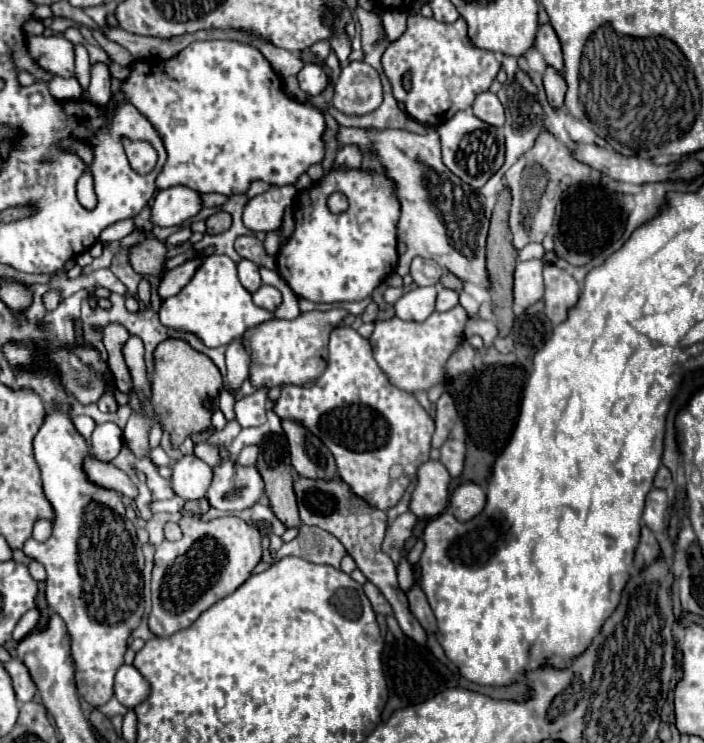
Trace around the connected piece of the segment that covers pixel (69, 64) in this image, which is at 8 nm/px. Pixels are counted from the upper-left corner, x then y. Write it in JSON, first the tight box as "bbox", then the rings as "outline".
{"bbox":[27,36,73,78],"outline":[[[33,36],[27,40],[27,52],[49,74],[61,78],[73,76],[73,44],[63,36]]]}

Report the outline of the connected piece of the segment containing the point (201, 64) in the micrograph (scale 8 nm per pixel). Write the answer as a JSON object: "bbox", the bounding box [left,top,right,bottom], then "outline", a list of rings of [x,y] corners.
{"bbox":[113,40,325,196],"outline":[[[207,40],[207,42],[191,42],[185,50],[181,50],[177,56],[169,58],[169,60],[137,60],[131,68],[131,74],[129,78],[121,84],[121,92],[119,94],[113,94],[113,106],[119,106],[123,102],[129,100],[129,104],[133,104],[149,122],[151,126],[157,130],[157,134],[161,136],[163,140],[163,146],[167,150],[167,162],[161,170],[161,174],[157,176],[157,188],[163,190],[163,188],[169,188],[169,186],[177,186],[177,184],[183,184],[183,186],[189,186],[201,194],[205,192],[217,192],[217,194],[225,194],[225,196],[231,196],[231,194],[245,194],[249,184],[255,182],[255,180],[263,180],[267,184],[273,184],[273,186],[287,186],[287,184],[295,184],[297,178],[315,162],[321,162],[323,160],[323,154],[325,154],[325,142],[323,142],[323,134],[325,134],[325,118],[321,114],[321,110],[313,108],[313,106],[305,106],[297,100],[291,100],[285,90],[283,90],[283,82],[281,82],[281,76],[271,68],[269,60],[251,44],[241,44],[241,42],[235,42],[235,40]]]}

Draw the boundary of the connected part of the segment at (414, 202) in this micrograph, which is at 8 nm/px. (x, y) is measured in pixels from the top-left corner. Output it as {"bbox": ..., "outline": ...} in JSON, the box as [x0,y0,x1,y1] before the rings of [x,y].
{"bbox":[339,128,491,290],"outline":[[[341,128],[339,144],[357,144],[361,150],[375,150],[387,176],[397,186],[401,202],[401,220],[397,224],[397,238],[407,244],[407,252],[399,256],[397,274],[405,276],[415,256],[431,258],[439,266],[463,282],[473,282],[479,288],[489,290],[487,266],[485,266],[485,240],[491,210],[485,208],[477,192],[457,178],[443,162],[439,148],[439,134],[431,128],[429,134],[411,134],[405,130],[359,130]]]}

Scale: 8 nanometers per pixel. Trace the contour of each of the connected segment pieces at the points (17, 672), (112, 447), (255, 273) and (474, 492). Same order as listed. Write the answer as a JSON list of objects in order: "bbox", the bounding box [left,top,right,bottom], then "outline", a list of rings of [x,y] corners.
[{"bbox":[5,658,37,702],"outline":[[[13,658],[11,662],[5,664],[5,670],[9,672],[11,680],[13,680],[13,688],[15,688],[15,694],[17,694],[17,700],[19,702],[29,702],[37,696],[37,686],[27,670],[27,666],[19,660],[19,658]]]},{"bbox":[91,422,123,462],"outline":[[[105,422],[91,434],[91,454],[101,462],[111,462],[123,448],[123,432],[117,424]]]},{"bbox":[239,260,261,292],"outline":[[[241,260],[239,264],[239,280],[245,286],[247,292],[255,292],[261,286],[261,276],[259,276],[259,268],[257,264],[253,264],[251,260]]]},{"bbox":[447,482,485,522],"outline":[[[467,482],[453,490],[447,512],[451,512],[459,522],[469,522],[483,510],[485,500],[485,490],[479,484]]]}]

